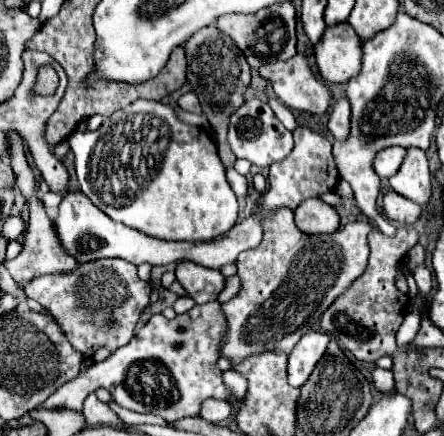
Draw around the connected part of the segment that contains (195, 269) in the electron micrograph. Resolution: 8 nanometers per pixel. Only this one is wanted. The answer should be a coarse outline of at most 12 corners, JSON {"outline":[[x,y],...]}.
{"outline":[[178,262],[176,280],[196,304],[216,300],[220,270]]}

